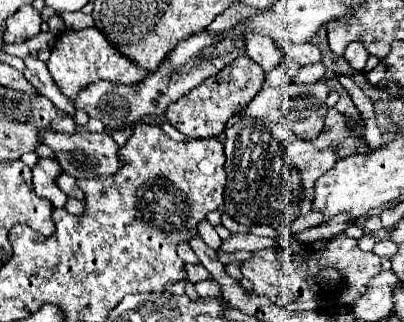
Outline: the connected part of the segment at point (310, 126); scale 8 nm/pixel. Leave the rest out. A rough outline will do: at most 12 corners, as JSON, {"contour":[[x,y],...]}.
{"contour":[[263,87],[237,115],[281,123],[313,141],[329,87]]}

